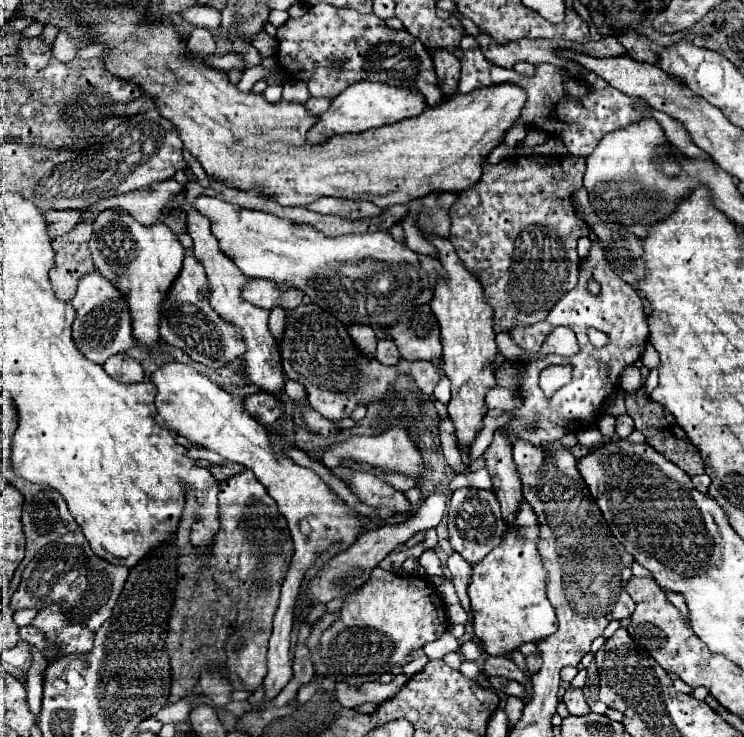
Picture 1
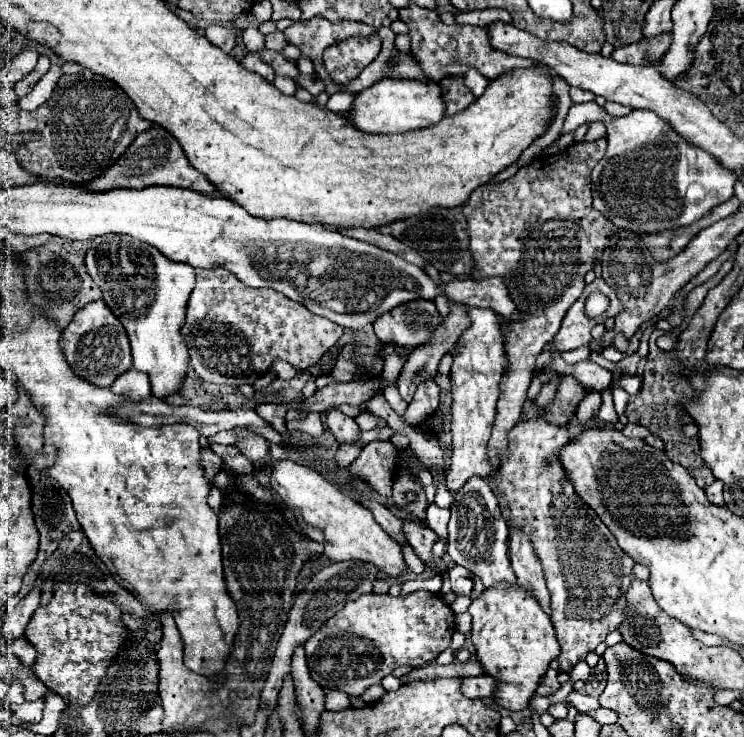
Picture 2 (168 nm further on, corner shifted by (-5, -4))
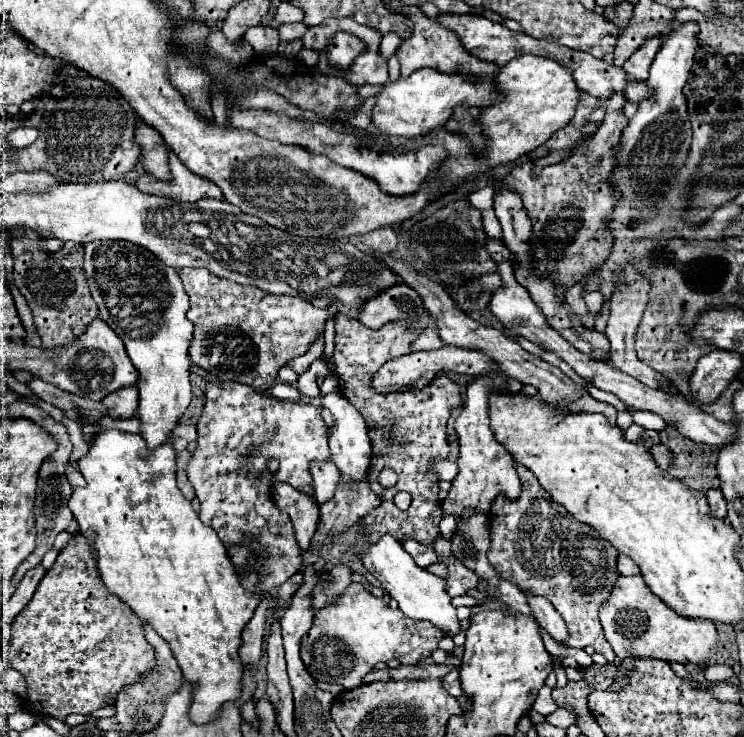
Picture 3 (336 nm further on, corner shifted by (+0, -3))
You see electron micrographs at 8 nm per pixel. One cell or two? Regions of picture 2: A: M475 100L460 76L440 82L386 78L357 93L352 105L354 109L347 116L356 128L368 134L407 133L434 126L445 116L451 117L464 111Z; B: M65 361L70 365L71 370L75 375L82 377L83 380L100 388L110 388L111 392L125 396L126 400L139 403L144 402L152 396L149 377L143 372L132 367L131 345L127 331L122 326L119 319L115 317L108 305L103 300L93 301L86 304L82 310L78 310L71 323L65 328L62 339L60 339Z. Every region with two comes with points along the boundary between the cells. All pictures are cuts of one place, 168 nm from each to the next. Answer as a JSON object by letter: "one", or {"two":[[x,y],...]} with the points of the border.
{"A":{"two":[[440,82],[439,87],[442,93],[445,115]]},"B":{"two":[[132,367],[125,371],[110,387]]}}

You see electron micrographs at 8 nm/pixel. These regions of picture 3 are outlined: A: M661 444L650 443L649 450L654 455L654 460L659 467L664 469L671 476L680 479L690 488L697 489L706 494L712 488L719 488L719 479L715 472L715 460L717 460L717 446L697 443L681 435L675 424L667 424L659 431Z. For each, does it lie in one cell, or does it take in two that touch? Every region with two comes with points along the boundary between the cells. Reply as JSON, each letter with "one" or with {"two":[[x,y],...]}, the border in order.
{"A":{"two":[[661,444],[671,454],[667,471]]}}

